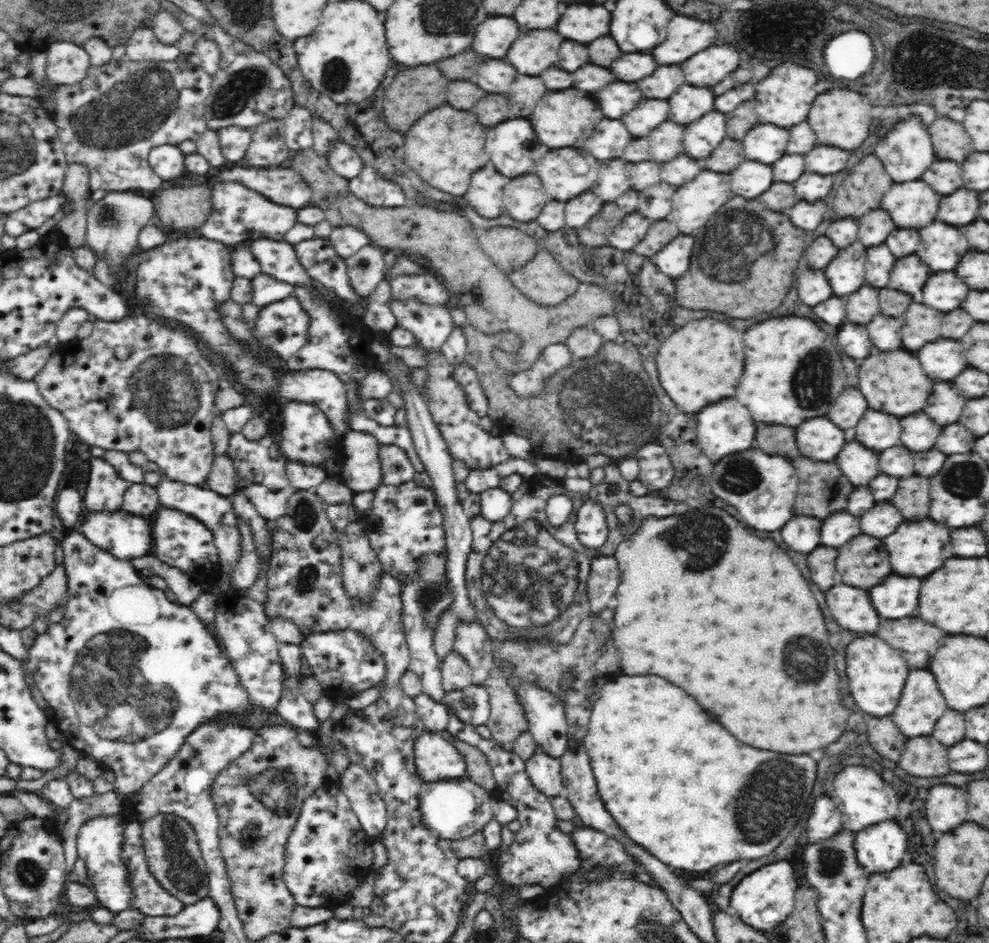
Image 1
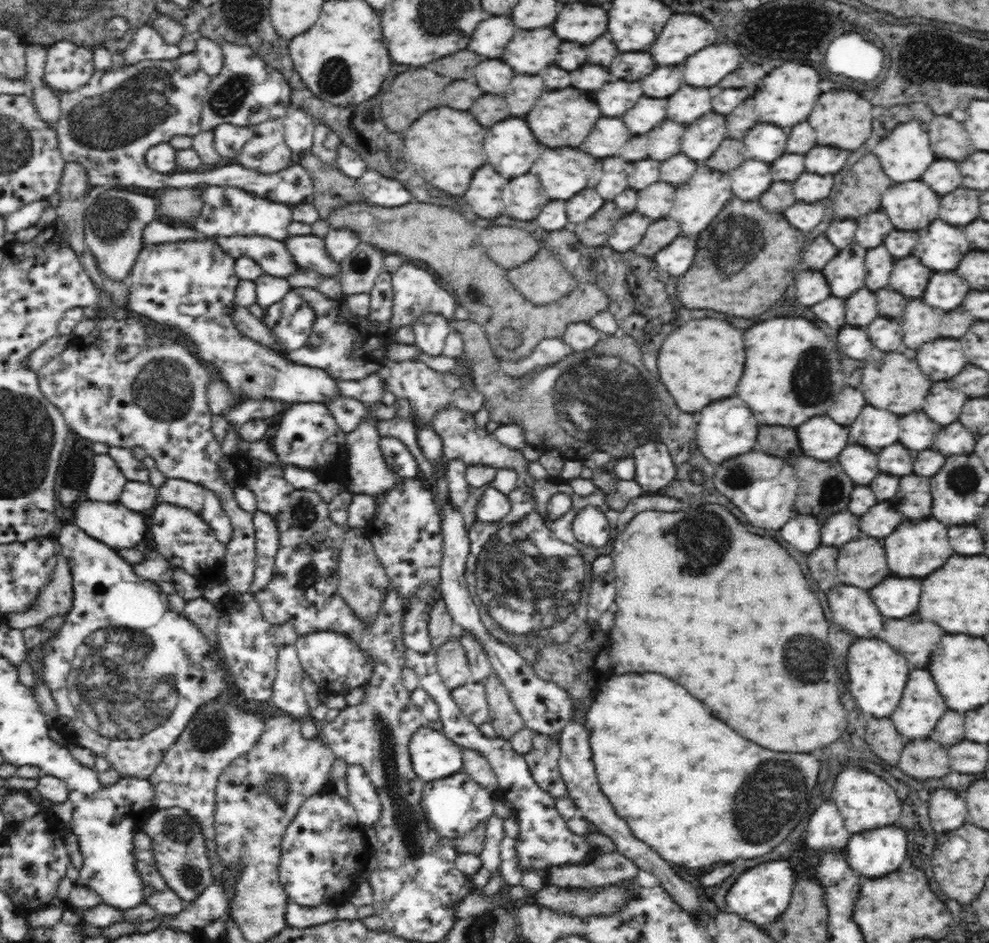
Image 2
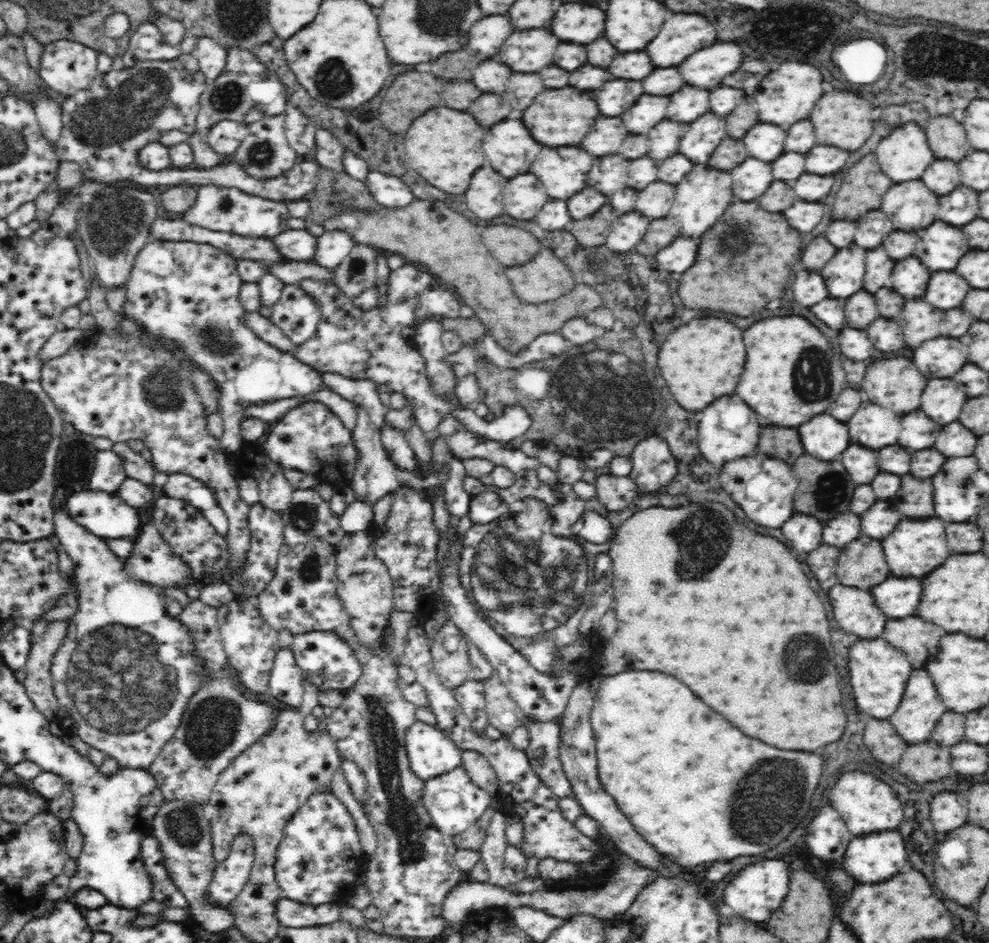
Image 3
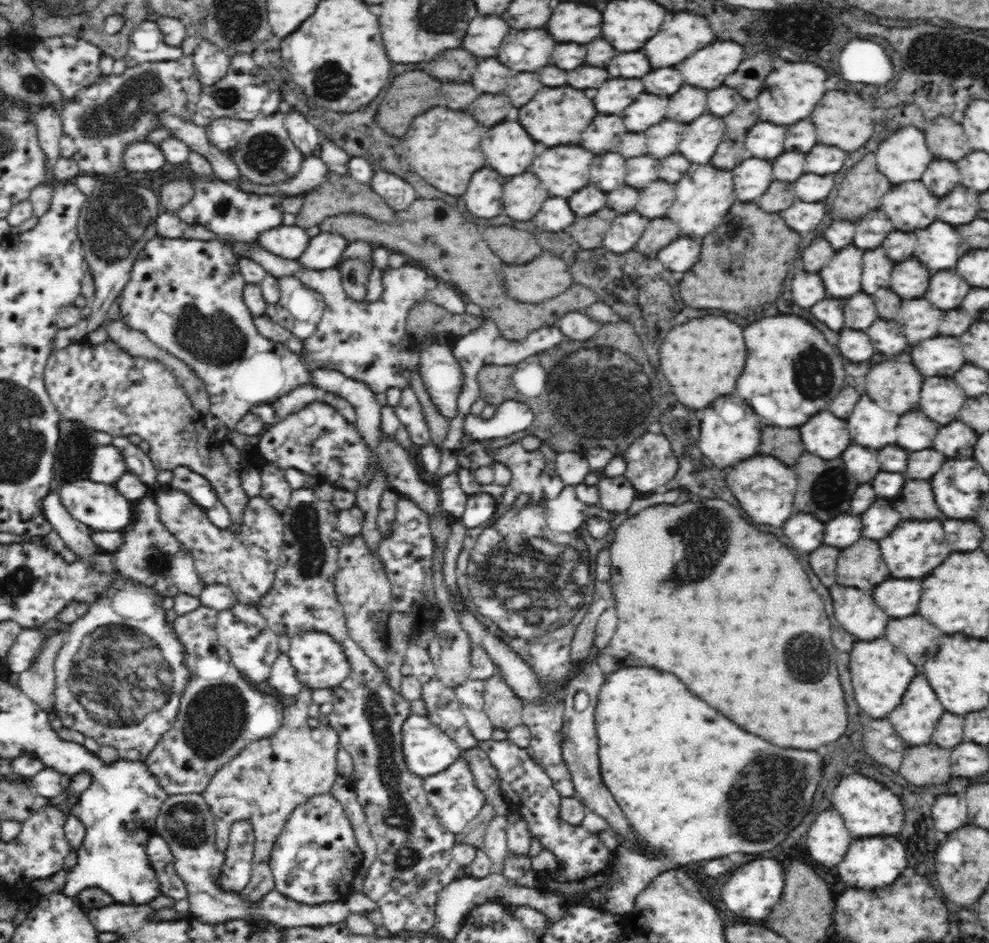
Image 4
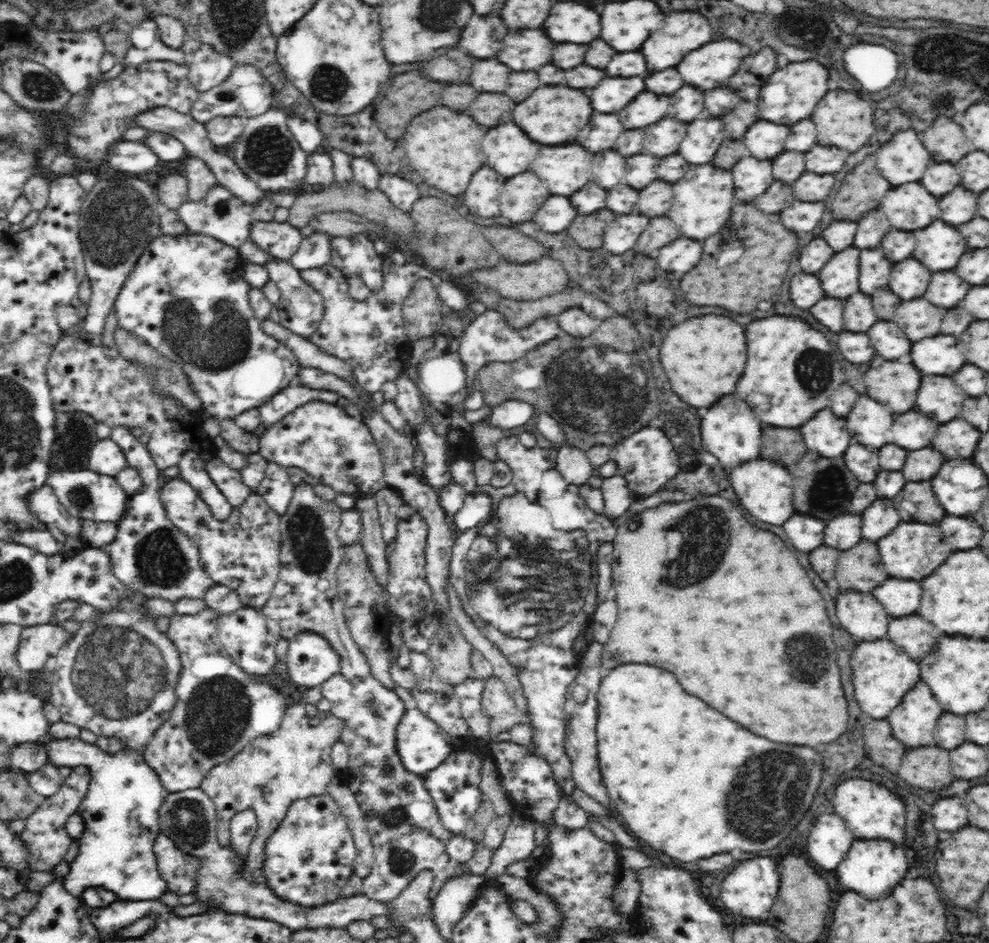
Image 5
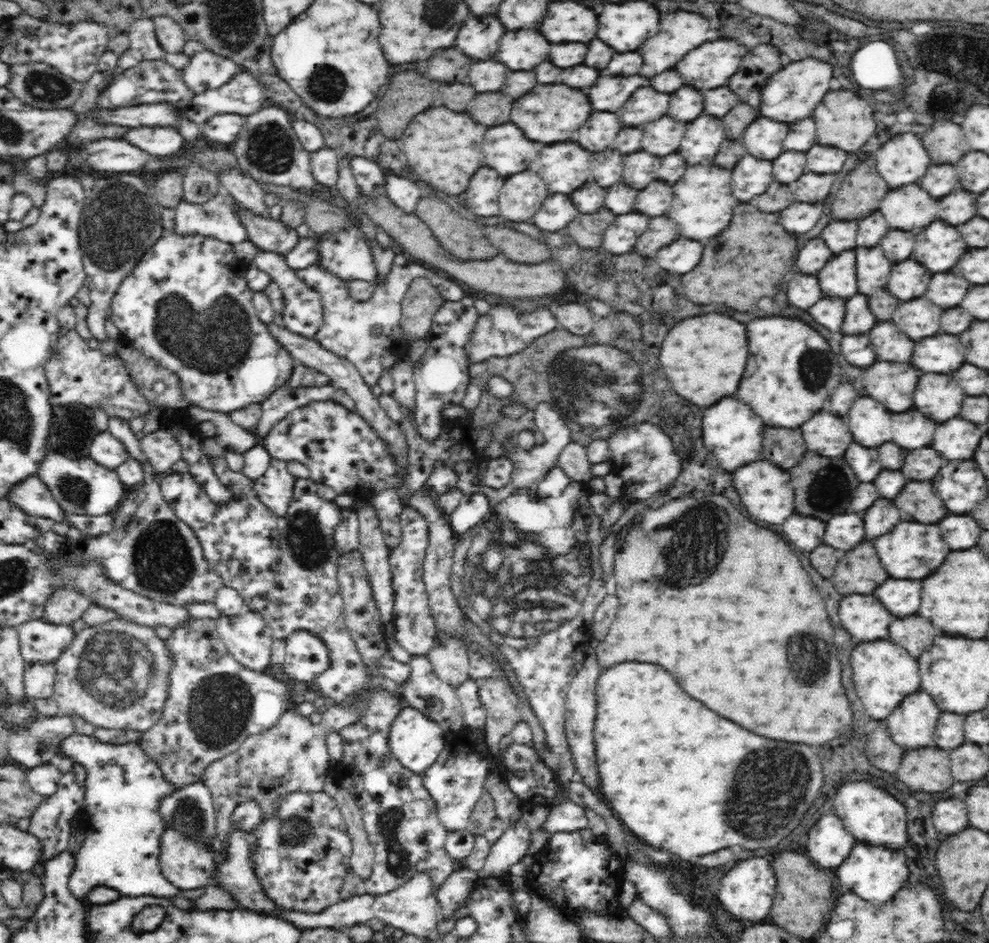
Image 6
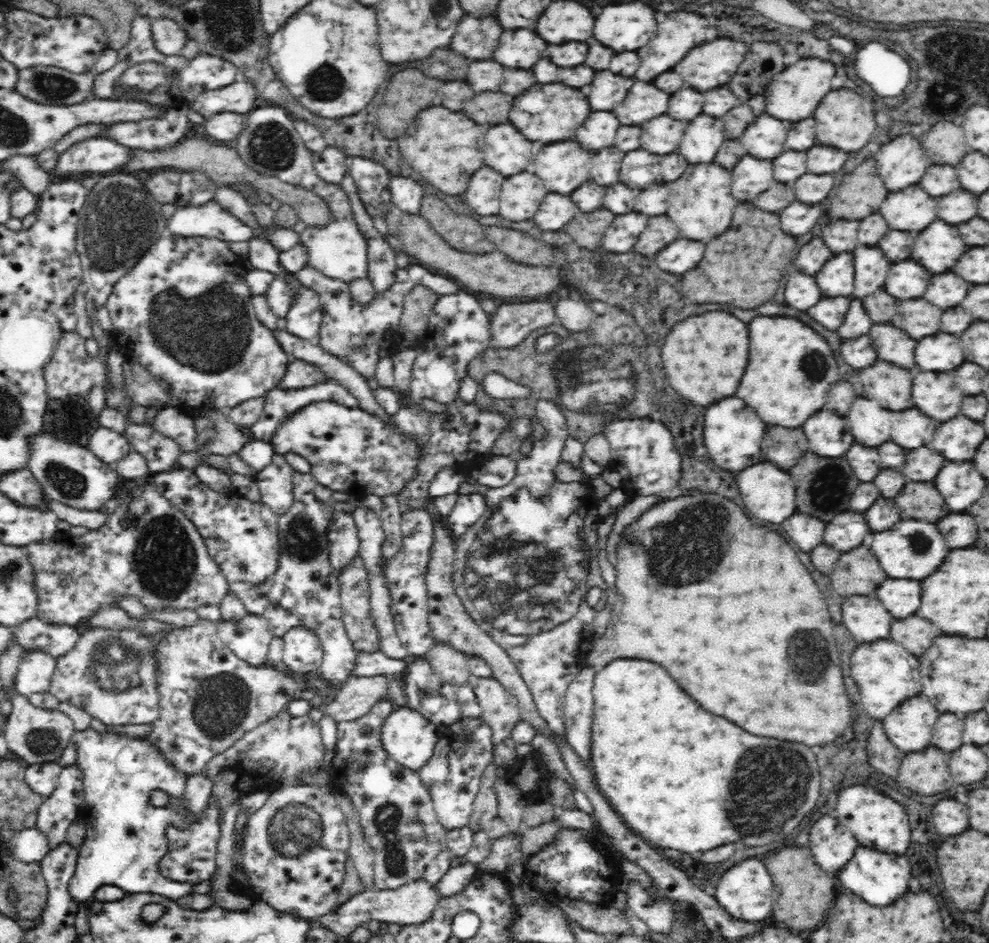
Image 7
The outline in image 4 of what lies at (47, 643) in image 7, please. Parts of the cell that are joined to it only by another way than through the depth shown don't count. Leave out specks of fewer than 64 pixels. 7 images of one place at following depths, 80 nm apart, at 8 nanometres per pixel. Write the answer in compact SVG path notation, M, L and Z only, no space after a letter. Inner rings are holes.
M23 627L16 634L14 644L8 648L6 668L10 672L16 673L26 670L34 662L34 656L42 648L42 642L46 636L48 633L40 631L40 629Z

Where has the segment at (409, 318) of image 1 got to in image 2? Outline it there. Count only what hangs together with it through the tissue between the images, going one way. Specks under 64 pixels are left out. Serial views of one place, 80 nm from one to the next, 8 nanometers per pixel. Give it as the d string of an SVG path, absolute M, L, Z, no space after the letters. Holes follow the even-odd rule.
M426 313L412 322L415 345L430 356L442 355L446 337L451 333L450 320L441 314Z

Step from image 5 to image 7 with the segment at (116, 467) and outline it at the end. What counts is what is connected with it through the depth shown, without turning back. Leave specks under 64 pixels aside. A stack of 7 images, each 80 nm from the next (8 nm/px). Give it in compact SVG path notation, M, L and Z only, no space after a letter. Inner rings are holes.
M100 427L89 438L88 449L104 463L114 466L132 451L131 444L124 434Z

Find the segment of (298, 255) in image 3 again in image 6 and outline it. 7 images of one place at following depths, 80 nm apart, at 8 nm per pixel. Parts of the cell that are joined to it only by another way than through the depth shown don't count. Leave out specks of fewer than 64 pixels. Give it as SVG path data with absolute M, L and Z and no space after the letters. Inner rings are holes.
M244 208L237 213L247 229L248 239L259 249L285 257L298 244L298 232L281 221L256 215Z

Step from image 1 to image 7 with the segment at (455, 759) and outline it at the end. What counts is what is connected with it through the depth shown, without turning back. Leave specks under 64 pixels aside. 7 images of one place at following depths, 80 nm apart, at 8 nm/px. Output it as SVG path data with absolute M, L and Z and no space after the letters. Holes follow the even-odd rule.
M410 707L395 708L383 722L381 726L381 744L396 764L403 768L412 769L416 772L432 758L433 748L437 743L436 723L424 718L420 712L412 710Z

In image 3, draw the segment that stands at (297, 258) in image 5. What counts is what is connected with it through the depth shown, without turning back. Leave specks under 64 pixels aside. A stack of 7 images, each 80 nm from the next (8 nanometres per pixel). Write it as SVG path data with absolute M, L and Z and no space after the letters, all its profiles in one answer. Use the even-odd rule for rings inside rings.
M326 231L317 238L315 262L323 267L334 269L354 248L354 239L343 231Z

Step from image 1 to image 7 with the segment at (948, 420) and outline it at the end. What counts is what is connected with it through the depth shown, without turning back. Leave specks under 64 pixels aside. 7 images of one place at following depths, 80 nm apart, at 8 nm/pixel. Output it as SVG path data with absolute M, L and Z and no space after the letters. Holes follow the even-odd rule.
M920 372L914 376L912 400L930 418L946 422L960 414L962 390L952 382L952 372Z

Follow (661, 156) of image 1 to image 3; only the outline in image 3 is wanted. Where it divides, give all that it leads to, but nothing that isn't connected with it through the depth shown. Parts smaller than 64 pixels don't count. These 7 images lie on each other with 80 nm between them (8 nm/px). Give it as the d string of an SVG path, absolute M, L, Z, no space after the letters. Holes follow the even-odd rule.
M662 120L660 124L656 124L650 134L650 158L670 158L672 154L678 152L678 142L684 136L684 132L688 130L686 124L680 122L672 122L672 120Z

